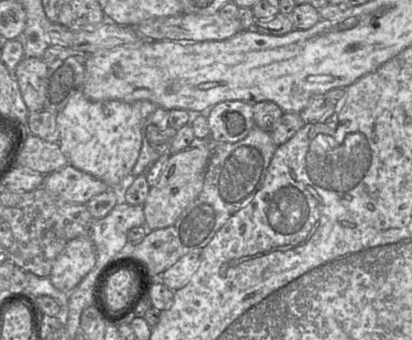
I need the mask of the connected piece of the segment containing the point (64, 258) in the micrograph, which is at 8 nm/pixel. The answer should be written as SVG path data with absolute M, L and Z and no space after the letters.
M90 236L70 240L54 260L49 279L59 290L71 292L96 264L96 248Z

